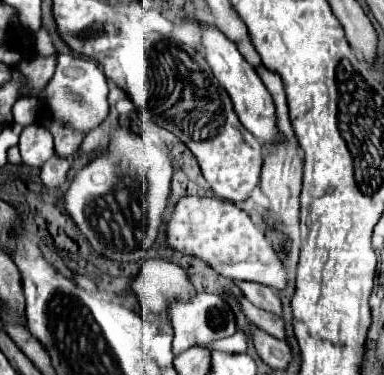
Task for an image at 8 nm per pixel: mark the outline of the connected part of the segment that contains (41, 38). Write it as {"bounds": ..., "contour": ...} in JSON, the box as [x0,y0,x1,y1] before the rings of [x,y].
{"bounds":[35,29,55,55],"contour":[[[41,29],[37,33],[37,45],[35,45],[35,49],[37,49],[39,55],[53,55],[55,53],[55,47],[51,43],[51,37],[49,37],[49,33],[45,29]]]}

